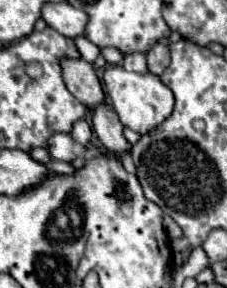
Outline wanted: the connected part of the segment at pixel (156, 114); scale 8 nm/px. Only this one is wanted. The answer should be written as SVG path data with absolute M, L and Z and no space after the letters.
M115 65L115 67L107 67L105 69L103 81L105 81L107 95L111 99L111 105L113 105L115 113L119 115L121 123L125 127L141 133L141 135L153 131L173 111L175 99L171 95L171 89L163 87L163 83L161 83L161 79L157 75L151 75L151 73L147 73L147 75L135 75L135 73L123 71L123 67Z

